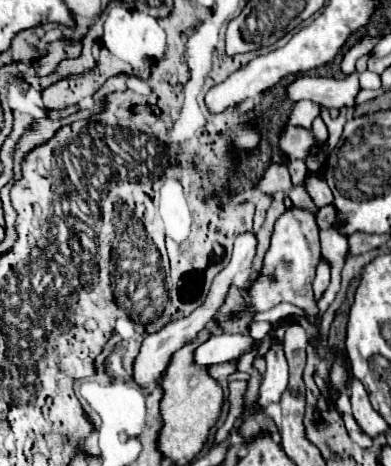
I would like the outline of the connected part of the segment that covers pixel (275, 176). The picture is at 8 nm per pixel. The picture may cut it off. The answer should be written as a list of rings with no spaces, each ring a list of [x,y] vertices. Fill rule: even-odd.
[[[272,163],[268,167],[268,171],[264,173],[264,177],[260,179],[260,187],[262,187],[262,193],[266,193],[266,195],[288,193],[290,187],[292,187],[290,173],[288,173],[288,165]]]

